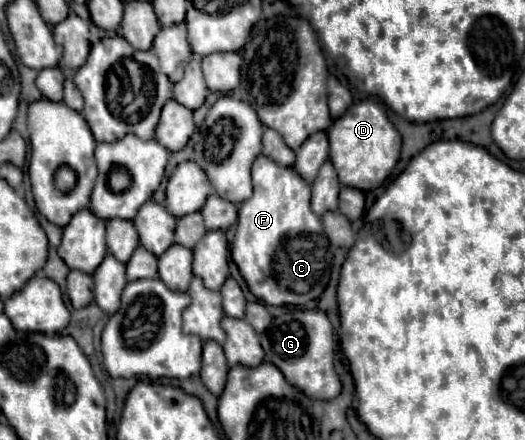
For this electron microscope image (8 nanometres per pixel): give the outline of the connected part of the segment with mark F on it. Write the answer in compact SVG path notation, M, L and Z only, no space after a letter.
M257 156L251 168L253 176L253 196L245 200L239 208L237 232L231 244L231 258L237 264L241 276L245 278L249 290L271 306L283 304L305 304L299 296L287 296L273 278L273 254L283 236L289 234L321 234L321 220L313 214L309 200L311 200L311 186L293 172L293 168L285 168L269 160L267 156Z

